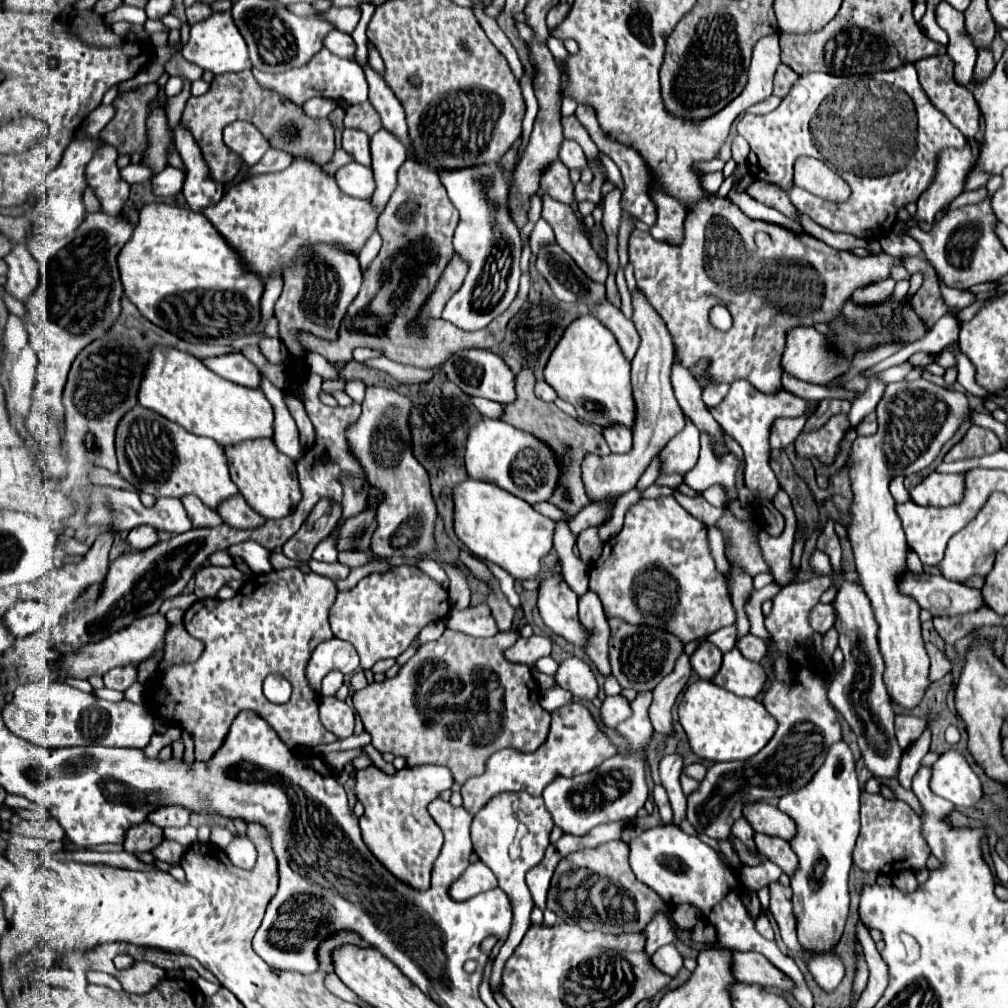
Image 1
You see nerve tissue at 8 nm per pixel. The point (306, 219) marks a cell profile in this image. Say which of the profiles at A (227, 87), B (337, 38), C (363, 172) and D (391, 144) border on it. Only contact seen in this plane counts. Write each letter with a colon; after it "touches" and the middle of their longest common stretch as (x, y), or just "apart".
A: touches (309, 158)
B: apart
C: touches (345, 192)
D: touches (372, 207)

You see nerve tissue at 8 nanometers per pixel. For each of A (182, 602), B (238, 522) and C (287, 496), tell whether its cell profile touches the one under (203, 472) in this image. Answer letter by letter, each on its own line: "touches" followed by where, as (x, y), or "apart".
A: apart
B: touches (226, 500)
C: touches (229, 471)

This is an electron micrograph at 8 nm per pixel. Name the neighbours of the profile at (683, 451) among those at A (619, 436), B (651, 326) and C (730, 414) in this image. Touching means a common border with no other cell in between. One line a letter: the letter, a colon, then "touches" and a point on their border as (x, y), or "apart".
A: apart
B: touches (673, 435)
C: apart

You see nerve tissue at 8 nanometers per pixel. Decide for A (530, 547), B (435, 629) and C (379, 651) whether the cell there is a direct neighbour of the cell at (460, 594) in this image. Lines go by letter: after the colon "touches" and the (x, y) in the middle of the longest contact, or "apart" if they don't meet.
A: apart
B: apart
C: touches (448, 599)

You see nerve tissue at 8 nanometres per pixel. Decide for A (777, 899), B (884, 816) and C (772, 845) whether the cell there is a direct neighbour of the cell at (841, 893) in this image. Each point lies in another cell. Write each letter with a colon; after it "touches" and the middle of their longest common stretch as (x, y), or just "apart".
A: touches (797, 921)
B: touches (859, 828)
C: touches (797, 858)

